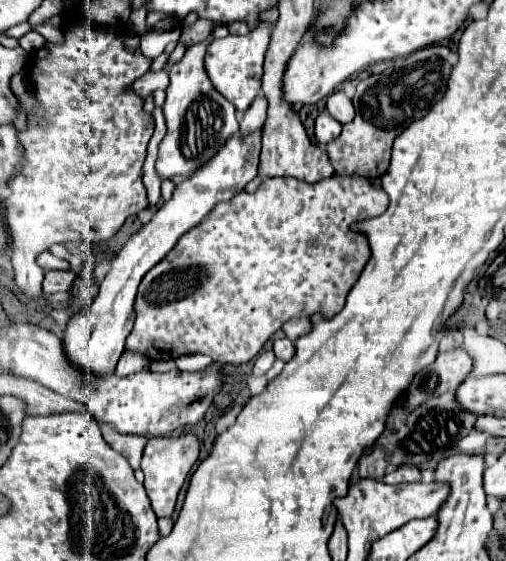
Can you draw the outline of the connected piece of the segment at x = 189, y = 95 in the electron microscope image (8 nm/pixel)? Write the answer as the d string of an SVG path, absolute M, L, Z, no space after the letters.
M211 38L201 44L189 46L185 56L169 70L171 82L165 90L167 100L161 106L167 124L167 134L159 144L159 156L155 162L155 170L161 180L169 180L177 174L193 174L197 168L205 166L233 134L239 132L239 122L233 104L229 104L221 94L217 94L209 84L209 78L205 76L203 56L205 44L209 44L209 40Z

